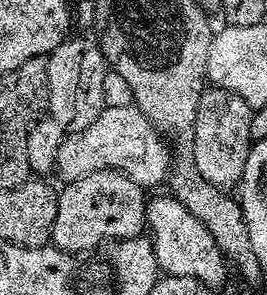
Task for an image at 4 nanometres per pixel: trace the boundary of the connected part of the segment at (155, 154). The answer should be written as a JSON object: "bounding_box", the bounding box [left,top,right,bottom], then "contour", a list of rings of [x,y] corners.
{"bounding_box":[54,106,173,190],"contour":[[[134,106],[104,108],[96,120],[85,130],[64,135],[57,150],[54,171],[59,172],[60,181],[80,180],[106,168],[130,178],[144,190],[168,179],[173,163],[169,145],[159,131],[147,121],[145,114]]]}

